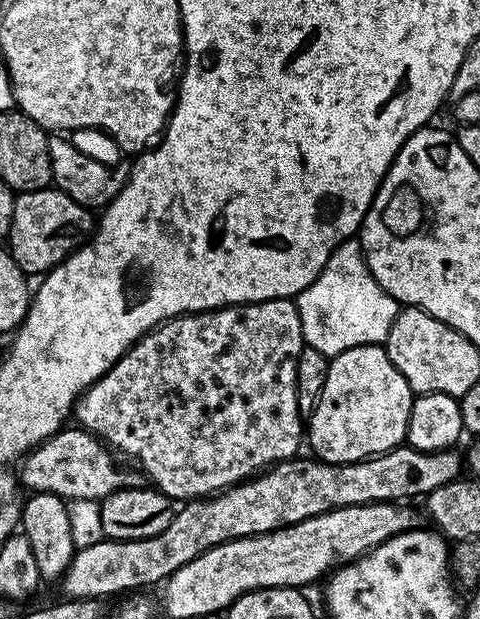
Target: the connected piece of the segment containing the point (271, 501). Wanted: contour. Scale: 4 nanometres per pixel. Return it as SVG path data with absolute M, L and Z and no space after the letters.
M408 445L395 447L382 455L371 455L357 463L326 463L313 457L301 458L275 463L253 478L218 491L216 495L182 502L174 510L167 529L155 533L155 537L103 538L95 545L74 550L73 560L61 576L59 586L70 599L103 600L108 600L109 595L140 592L137 591L140 587L156 588L164 584L175 569L207 553L209 547L248 535L262 535L277 527L334 511L337 507L413 501L416 495L424 497L439 489L439 485L447 485L463 471L463 455L457 449L420 451Z

